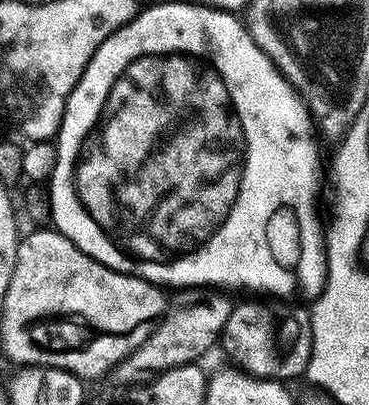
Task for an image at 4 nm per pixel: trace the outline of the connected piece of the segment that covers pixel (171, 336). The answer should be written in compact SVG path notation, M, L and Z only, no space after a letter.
M184 288L171 295L170 305L154 332L130 356L123 358L114 369L115 376L129 378L129 383L143 384L165 370L199 363L200 357L221 341L224 325L234 302L224 292L209 292L204 288Z

